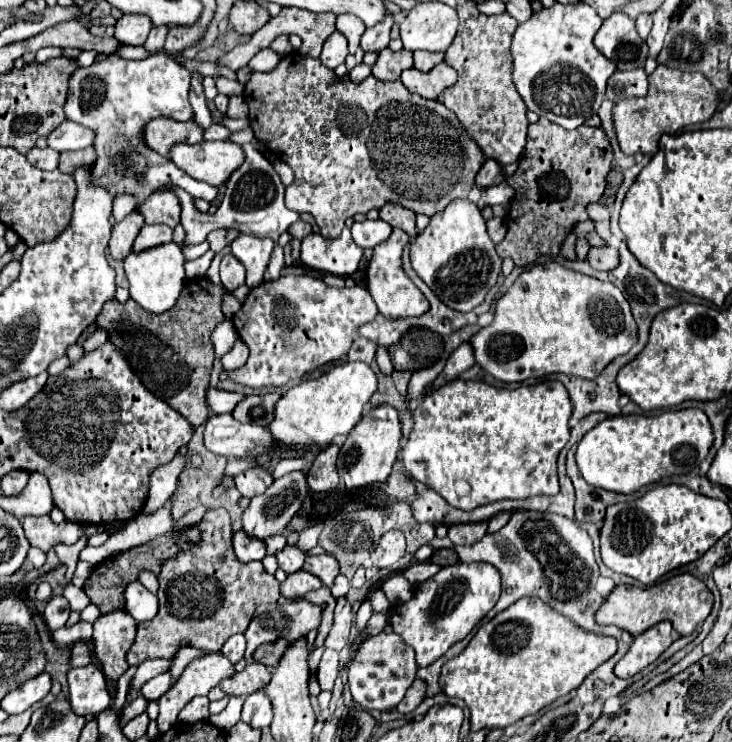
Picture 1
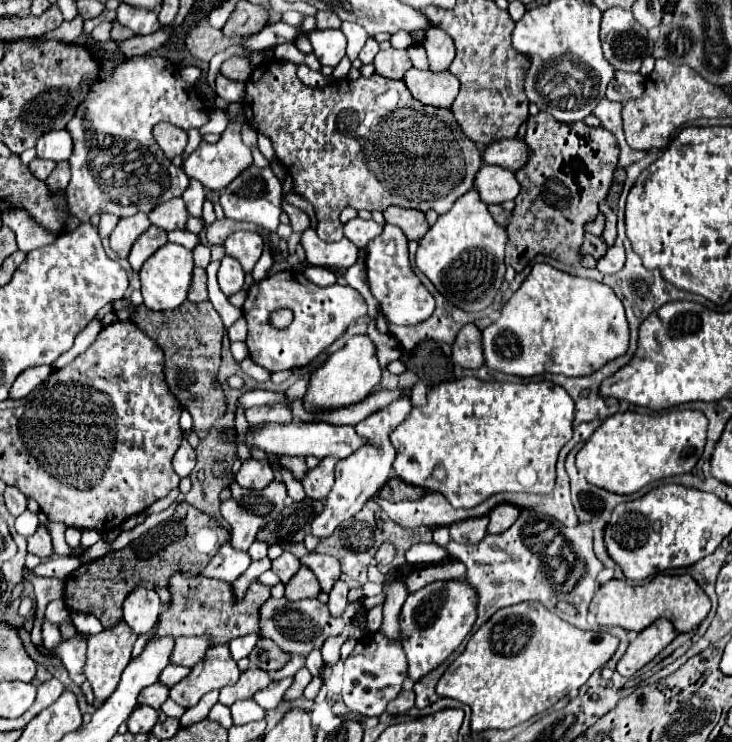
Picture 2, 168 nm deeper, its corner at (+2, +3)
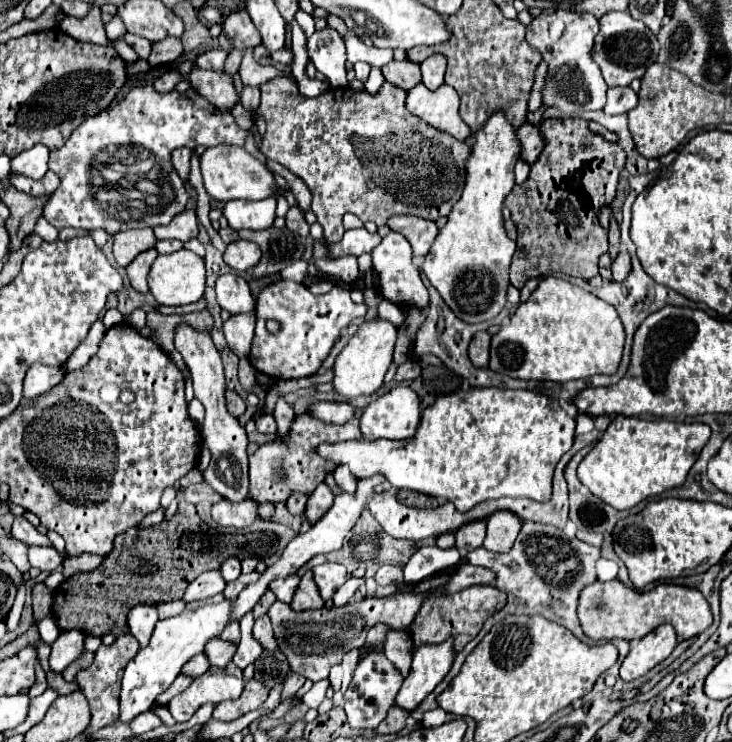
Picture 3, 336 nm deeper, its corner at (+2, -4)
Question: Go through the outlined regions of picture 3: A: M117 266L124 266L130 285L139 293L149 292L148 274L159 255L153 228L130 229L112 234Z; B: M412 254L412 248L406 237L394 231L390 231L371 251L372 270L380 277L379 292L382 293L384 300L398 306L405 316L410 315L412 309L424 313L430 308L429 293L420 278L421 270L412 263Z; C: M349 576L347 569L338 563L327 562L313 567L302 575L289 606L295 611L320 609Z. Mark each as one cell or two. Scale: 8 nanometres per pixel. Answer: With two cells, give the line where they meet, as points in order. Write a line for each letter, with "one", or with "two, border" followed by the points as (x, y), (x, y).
A: two, border (155, 247), (142, 250), (124, 267)
B: one
C: two, border (311, 570), (319, 595), (324, 601)

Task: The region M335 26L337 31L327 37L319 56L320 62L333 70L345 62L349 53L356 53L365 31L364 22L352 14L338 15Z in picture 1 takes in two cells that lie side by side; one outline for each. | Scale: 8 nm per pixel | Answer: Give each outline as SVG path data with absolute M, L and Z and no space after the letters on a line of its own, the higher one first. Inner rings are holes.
M341 14L336 17L336 30L342 33L349 45L349 53L355 54L360 46L361 35L365 31L364 22L352 14Z
M337 30L328 36L326 42L323 43L323 49L320 52L319 58L320 62L328 69L334 70L345 62L344 60L348 55L349 45L346 37Z

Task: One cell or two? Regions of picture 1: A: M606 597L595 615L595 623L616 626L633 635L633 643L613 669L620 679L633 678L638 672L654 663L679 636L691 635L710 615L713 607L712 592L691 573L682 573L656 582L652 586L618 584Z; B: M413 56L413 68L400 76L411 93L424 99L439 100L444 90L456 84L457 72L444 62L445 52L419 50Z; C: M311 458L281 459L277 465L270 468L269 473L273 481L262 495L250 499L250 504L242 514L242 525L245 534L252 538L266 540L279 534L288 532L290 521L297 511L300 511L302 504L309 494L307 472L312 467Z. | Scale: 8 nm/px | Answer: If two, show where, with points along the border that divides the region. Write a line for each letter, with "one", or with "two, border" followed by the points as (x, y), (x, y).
A: two, border (676, 636), (672, 631), (671, 624), (665, 619), (653, 624), (633, 637)
B: two, border (443, 62), (439, 62), (429, 71), (413, 68)
C: two, border (306, 472), (302, 469), (291, 470), (275, 480)

